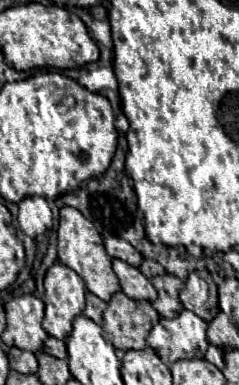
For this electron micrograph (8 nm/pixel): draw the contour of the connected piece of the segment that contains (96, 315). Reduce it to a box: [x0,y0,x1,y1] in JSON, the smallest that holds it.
[84,293,106,321]

